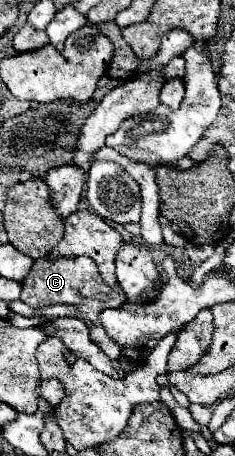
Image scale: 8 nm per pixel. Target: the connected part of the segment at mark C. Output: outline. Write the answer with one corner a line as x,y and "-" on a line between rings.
73,256
73,258
39,258
33,264
33,272
25,278
23,282
23,290
21,290
21,300
31,306
31,308
45,308
51,304
73,304
77,306
79,314
77,318
81,318
87,326
89,326
89,336
91,340
111,358
111,360
119,360
121,356
121,348
117,342
109,340
107,332
101,328
99,322
99,314
105,308
117,308
121,304
125,304
125,294
123,290
115,290
109,288
99,272
97,272
97,264
93,264
93,260
89,260
89,256

